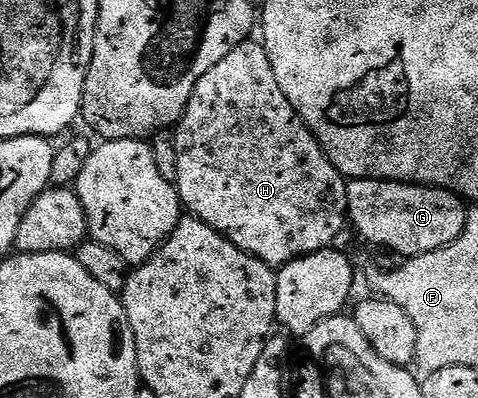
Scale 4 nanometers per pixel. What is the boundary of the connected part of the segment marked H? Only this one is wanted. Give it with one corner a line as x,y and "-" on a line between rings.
253,38
246,40
245,43
235,46
235,50
231,50
231,54
227,54
227,58
223,58
223,62
219,62
219,66
211,66
211,70
207,70
207,74
203,74
203,78
199,78
199,82
187,102
185,113
181,115
181,119
175,125
175,139
177,141
175,187
177,193
181,195
182,205
192,215
207,222
216,232
226,236
235,246
239,246
239,250
259,258
270,268
276,270
282,264
291,262
300,256
313,254
321,248
334,247
338,243
337,235
347,228
349,203
347,202
346,177
342,176
341,171
329,161
328,154
314,136
313,131
304,124
300,114
291,106
291,102
287,102
287,94
283,94
283,90
279,90
279,81
275,79
275,70
271,70
271,58
267,54
264,43

